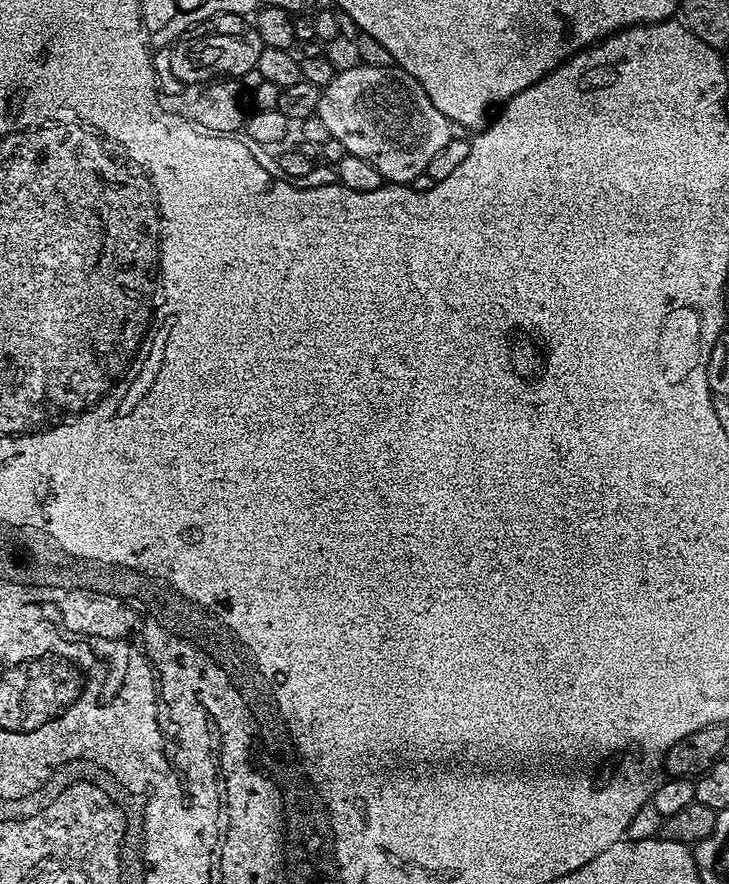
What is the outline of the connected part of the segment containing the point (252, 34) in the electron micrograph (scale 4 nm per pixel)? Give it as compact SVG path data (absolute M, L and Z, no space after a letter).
M222 12L218 16L211 16L209 20L193 24L173 43L177 44L168 56L168 64L172 67L173 74L184 84L200 86L217 78L241 78L248 71L252 72L257 67L259 55L265 47L255 27L246 21L244 16Z

